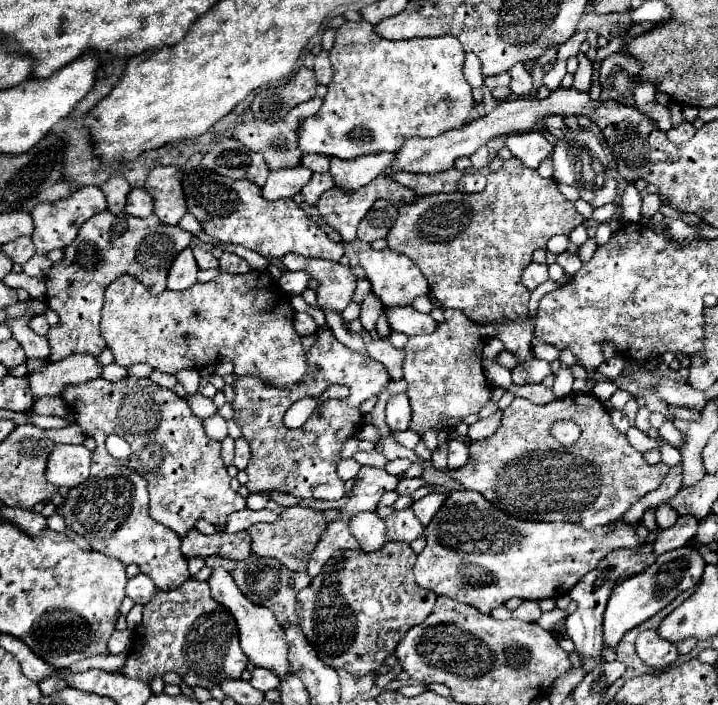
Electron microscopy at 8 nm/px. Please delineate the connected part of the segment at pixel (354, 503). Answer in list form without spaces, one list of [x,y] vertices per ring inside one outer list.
[[[361,466],[357,478],[355,478],[355,486],[353,486],[353,498],[349,498],[347,506],[341,510],[343,516],[355,516],[355,512],[363,512],[363,510],[375,510],[379,498],[389,492],[395,490],[399,478],[387,474],[383,468],[375,468],[375,466]]]

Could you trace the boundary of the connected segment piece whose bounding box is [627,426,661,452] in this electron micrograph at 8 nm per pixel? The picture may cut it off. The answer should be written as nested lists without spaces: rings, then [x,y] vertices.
[[[631,426],[631,428],[629,428],[627,438],[629,438],[629,444],[631,444],[635,450],[639,450],[639,452],[647,452],[653,449],[659,449],[661,446],[661,442],[653,440],[653,438],[647,436],[645,432],[637,430],[635,426]]]

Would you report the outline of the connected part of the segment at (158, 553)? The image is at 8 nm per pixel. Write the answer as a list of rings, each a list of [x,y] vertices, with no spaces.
[[[109,466],[97,476],[69,490],[63,506],[57,508],[67,528],[87,538],[93,550],[115,556],[125,564],[137,564],[151,576],[159,590],[179,588],[187,578],[187,560],[179,550],[181,538],[149,516],[147,480],[127,466]]]

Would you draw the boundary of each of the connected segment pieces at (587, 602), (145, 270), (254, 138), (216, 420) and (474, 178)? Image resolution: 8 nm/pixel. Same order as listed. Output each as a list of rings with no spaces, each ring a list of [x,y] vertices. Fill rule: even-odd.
[[[647,538],[643,546],[639,548],[619,548],[619,550],[609,552],[601,560],[599,568],[593,568],[591,572],[587,572],[587,576],[583,576],[583,580],[579,580],[575,588],[571,588],[569,596],[577,602],[577,610],[571,616],[567,616],[567,632],[571,640],[575,642],[575,652],[581,656],[585,672],[595,670],[599,664],[605,664],[605,658],[601,654],[601,648],[603,648],[601,622],[603,622],[603,612],[605,612],[605,606],[607,606],[607,600],[611,596],[615,582],[625,576],[637,576],[639,572],[649,568],[655,560],[657,560],[657,554],[653,552],[653,540]]]
[[[101,212],[91,216],[79,230],[75,242],[65,248],[65,258],[57,262],[51,272],[45,278],[47,284],[47,306],[59,314],[59,324],[49,330],[49,346],[51,346],[51,360],[63,360],[71,354],[91,354],[99,356],[105,348],[105,340],[99,336],[99,316],[101,316],[101,306],[103,306],[103,292],[105,288],[119,278],[121,274],[133,274],[139,278],[153,294],[159,294],[167,288],[167,272],[177,258],[189,244],[193,236],[179,228],[179,226],[167,226],[163,224],[155,214],[149,218],[135,218],[129,214],[111,214],[111,212]]]
[[[311,98],[303,104],[297,104],[291,112],[287,112],[287,116],[283,116],[283,120],[277,120],[277,122],[263,122],[263,120],[257,120],[257,118],[251,118],[251,120],[245,120],[245,122],[239,122],[235,126],[235,132],[233,132],[233,138],[239,140],[243,146],[255,150],[255,152],[263,152],[265,154],[265,160],[267,160],[267,166],[269,170],[279,170],[279,168],[295,168],[295,166],[301,166],[301,158],[303,158],[303,152],[299,152],[299,146],[297,146],[297,130],[299,130],[299,124],[313,116],[317,110],[321,108],[321,98]]]
[[[215,414],[213,418],[207,418],[203,420],[203,426],[205,426],[205,432],[213,438],[213,440],[223,440],[227,436],[227,422]]]
[[[465,172],[461,176],[463,180],[459,180],[457,184],[457,190],[459,192],[467,192],[467,194],[473,194],[473,192],[481,192],[485,188],[485,176],[481,172]]]

